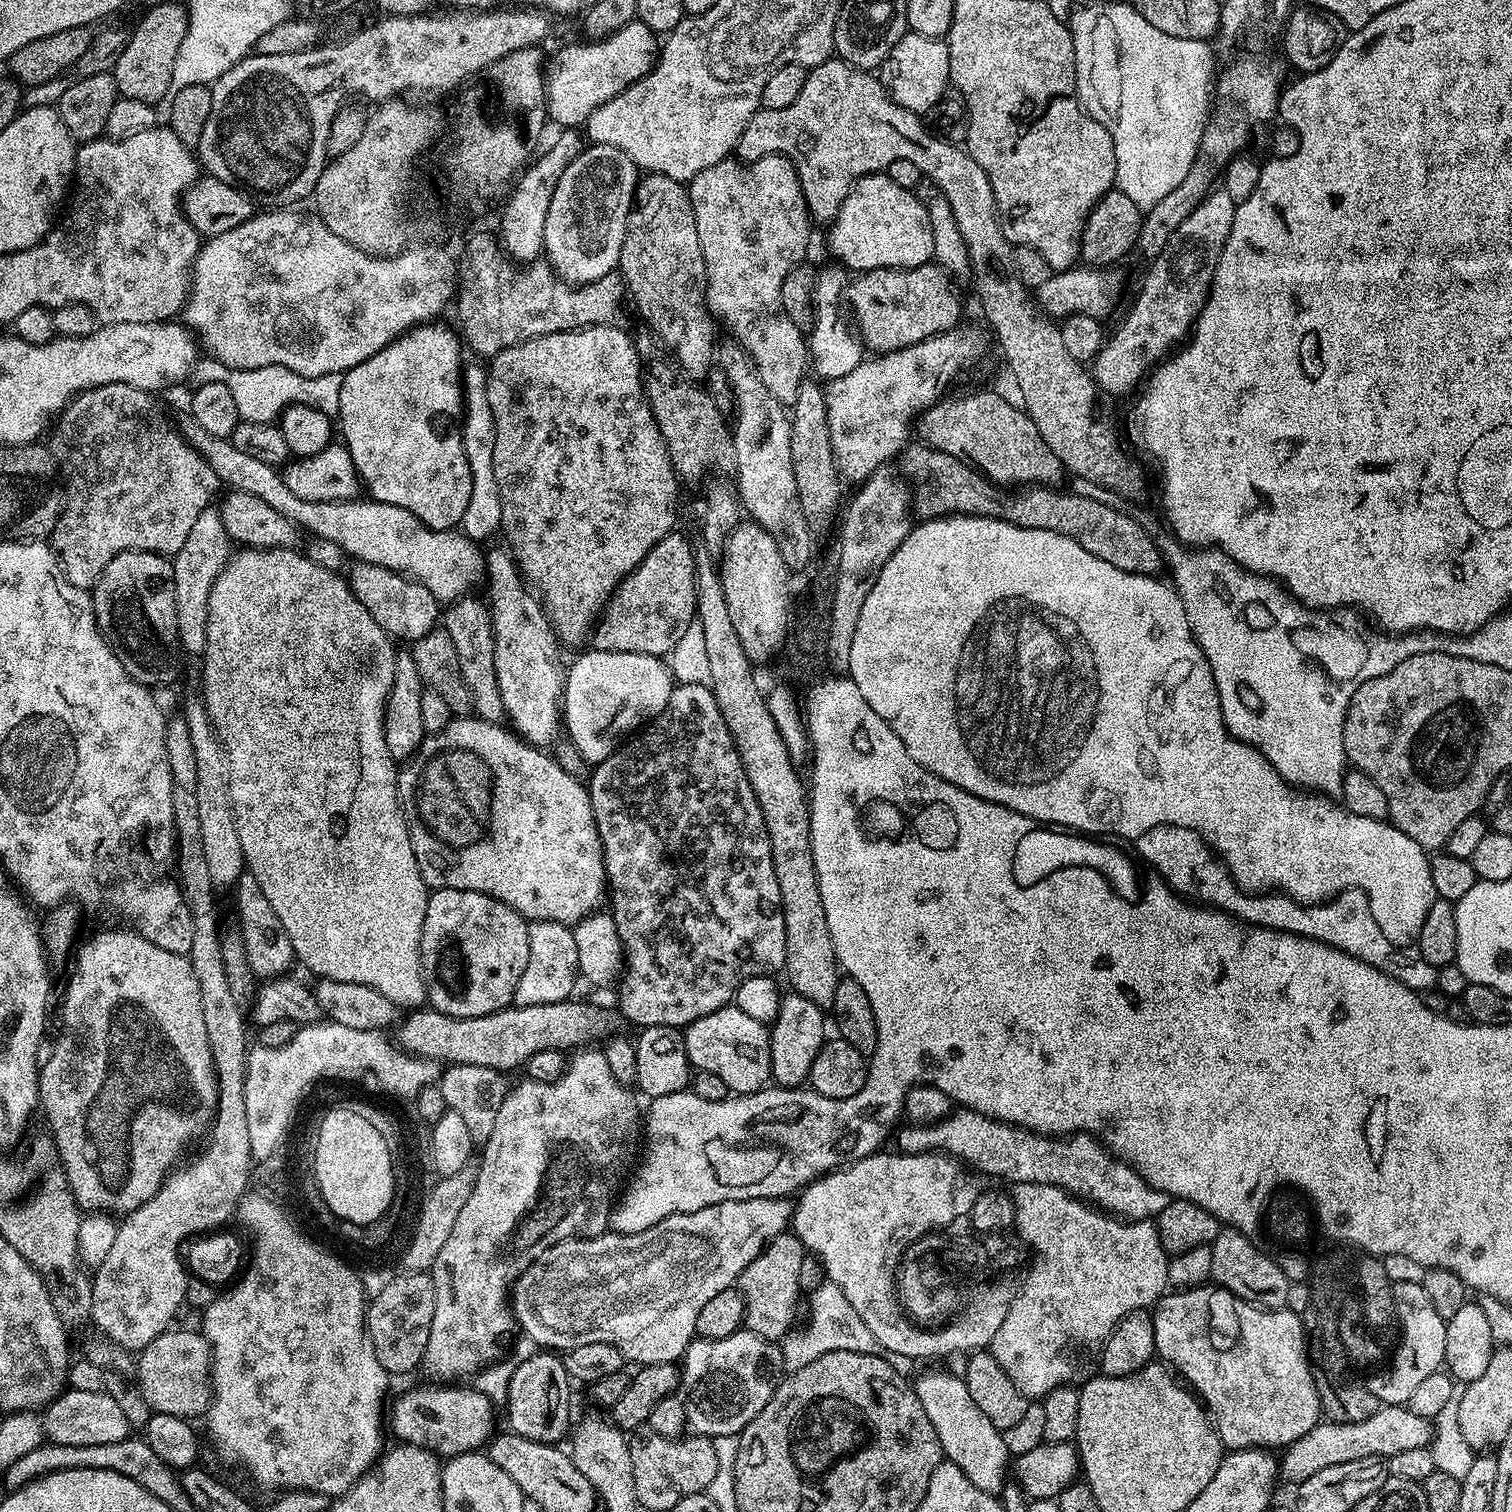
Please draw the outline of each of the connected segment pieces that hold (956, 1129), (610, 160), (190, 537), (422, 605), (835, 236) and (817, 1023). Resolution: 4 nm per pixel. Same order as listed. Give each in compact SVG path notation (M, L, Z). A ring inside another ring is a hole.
M961 1107L949 1112L937 1124L909 1123L907 1127L900 1126L895 1129L895 1147L899 1151L906 1154L942 1152L957 1162L963 1162L965 1165L966 1163L973 1164L978 1171L985 1172L988 1176L1008 1180L1009 1185L1049 1184L1125 1222L1152 1220L1158 1214L1162 1214L1162 1210L1166 1210L1170 1199L1162 1190L1150 1186L1125 1160L1119 1160L1118 1157L1112 1155L1095 1136L1089 1136L1087 1132L1077 1132L1070 1136L1044 1136L1041 1132L1031 1132L1030 1129L1020 1128L1017 1124L1007 1124L990 1118L986 1114L978 1114L974 1110Z
M609 144L585 147L570 162L550 201L542 249L560 279L579 286L617 271L637 183L636 163Z
M209 506L205 512L198 514L198 522L194 522L190 534L186 534L186 542L182 542L182 550L178 550L175 556L171 557L172 569L174 570L177 637L183 651L185 648L190 654L203 655L206 646L206 622L208 621L210 590L213 588L220 571L228 565L233 552L234 541L228 535L219 511L215 507Z
M356 562L352 566L352 580L350 579L348 585L384 632L398 640L400 638L415 642L437 627L440 620L440 602L428 588L377 564Z
M886 174L861 176L853 183L850 194L842 202L835 220L831 221L828 244L835 258L844 268L863 274L875 268L913 268L929 263L934 256L934 230L930 228L930 214L926 206L910 188L898 186Z
M789 991L780 997L778 1018L770 1025L772 1037L772 1075L771 1079L781 1088L798 1088L807 1081L810 1066L822 1050L825 1009L818 1007L810 998L802 998L797 992Z

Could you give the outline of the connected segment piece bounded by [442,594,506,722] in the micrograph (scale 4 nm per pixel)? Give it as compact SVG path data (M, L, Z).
M465 594L460 599L451 601L443 609L442 626L454 641L454 651L458 654L458 666L462 666L462 678L470 690L473 713L481 720L500 722L505 719L506 715L494 670L492 613L483 599L480 601L478 597L472 595Z

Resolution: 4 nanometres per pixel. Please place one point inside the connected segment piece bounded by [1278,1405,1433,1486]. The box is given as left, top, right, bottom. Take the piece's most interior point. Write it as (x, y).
(1393, 1428)

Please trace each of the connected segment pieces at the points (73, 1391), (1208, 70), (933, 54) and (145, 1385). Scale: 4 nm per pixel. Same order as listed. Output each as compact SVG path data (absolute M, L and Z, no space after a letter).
M69 1387L46 1405L42 1412L42 1419L44 1435L53 1444L103 1446L105 1442L122 1442L130 1436L130 1429L121 1407L106 1391L95 1392Z
M1124 2L1124 4L1088 4L1085 8L1077 7L1071 16L1070 27L1074 42L1074 58L1076 59L1075 95L1078 97L1078 103L1091 119L1096 120L1106 129L1110 138L1114 138L1115 187L1122 194L1126 194L1126 198L1130 198L1130 202L1134 202L1134 206L1138 206L1141 210L1150 209L1158 202L1162 202L1162 198L1166 198L1166 194L1170 194L1170 190L1178 190L1178 186L1182 186L1186 174L1190 174L1190 170L1198 159L1204 125L1210 119L1210 85L1214 80L1212 50L1209 47L1209 41L1174 38L1174 34L1166 34L1162 30L1158 30L1158 26L1150 26L1150 22L1146 22L1146 18L1142 18L1140 11L1133 8L1128 2Z
M907 31L904 37L890 50L882 65L884 90L898 106L917 114L926 114L940 100L944 99L950 88L950 54L943 39L923 36Z
M165 1330L135 1357L135 1386L152 1412L193 1418L205 1411L212 1397L210 1349L208 1339L199 1331Z

